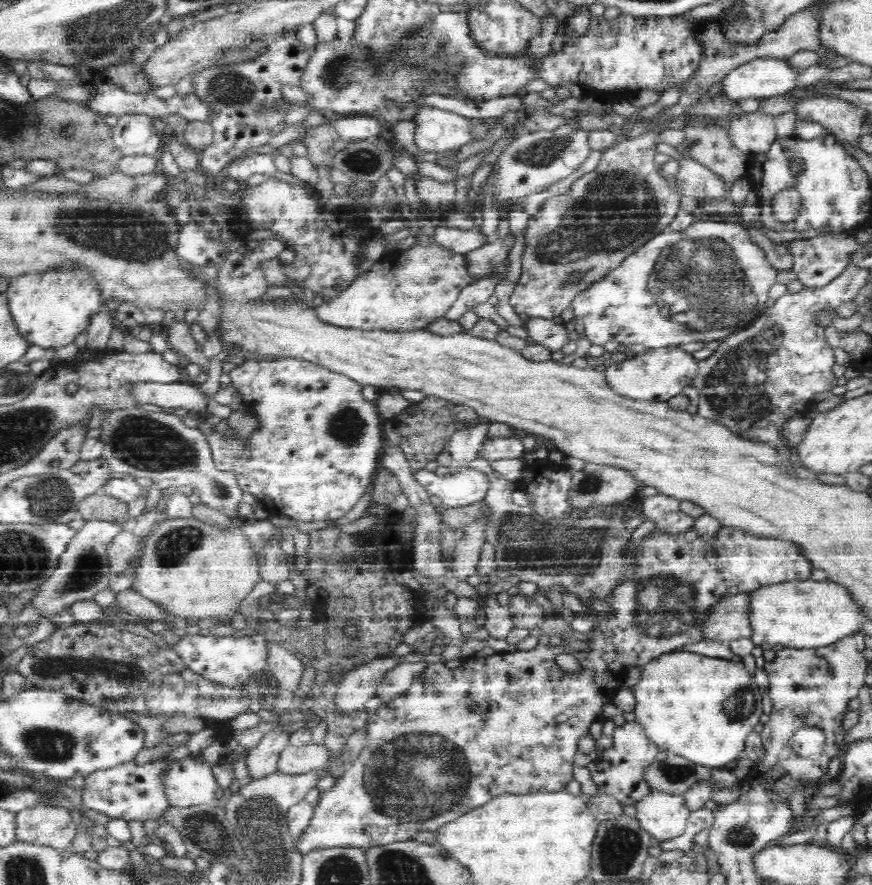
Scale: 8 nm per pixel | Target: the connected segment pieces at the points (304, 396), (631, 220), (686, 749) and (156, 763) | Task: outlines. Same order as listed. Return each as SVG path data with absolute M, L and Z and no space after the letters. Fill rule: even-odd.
M251 358L248 361L244 361L243 364L238 365L228 373L231 385L238 392L238 395L242 397L248 406L250 406L250 414L252 414L257 422L255 432L246 436L240 437L233 433L222 433L216 431L216 426L207 422L208 416L194 410L191 412L192 416L198 420L197 429L206 436L208 443L212 447L212 455L214 455L215 466L222 471L228 473L234 472L237 477L239 487L243 492L253 494L262 502L262 504L270 507L274 515L284 514L286 518L297 520L299 523L303 522L334 522L346 512L350 512L356 503L367 491L370 490L372 482L375 476L382 470L381 468L381 456L384 452L386 441L385 434L383 432L384 423L381 421L379 409L374 402L368 402L362 395L362 389L364 386L359 382L352 380L344 375L320 368L320 366L289 358L279 359L264 359L264 358Z
M654 133L618 143L614 149L601 156L600 164L595 171L575 180L564 194L548 197L544 206L534 216L529 217L523 233L525 249L521 255L521 277L509 297L509 303L518 315L550 320L554 316L561 316L567 308L571 308L578 294L585 293L585 290L606 278L610 272L618 268L626 256L630 256L652 236L668 228L672 218L680 210L681 195L674 192L670 179L659 169L660 162L657 161L655 148L660 143L678 148L686 143L685 133ZM578 268L587 270L587 275L581 283L572 288L564 288L568 274Z
M674 650L647 662L640 682L634 686L632 691L636 704L633 712L644 727L647 737L663 751L672 751L696 764L723 768L730 762L738 762L744 755L746 738L761 727L762 695L756 687L753 675L742 662Z
M167 753L163 757L145 764L138 764L138 762L130 760L112 766L112 768L92 772L85 777L85 787L81 796L84 806L102 812L111 819L140 820L143 823L148 820L162 822L164 813L170 808L163 778L170 767L179 760L180 758L175 758L171 753Z

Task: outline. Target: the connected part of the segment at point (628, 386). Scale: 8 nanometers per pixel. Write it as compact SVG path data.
M677 347L635 349L631 359L613 363L609 369L604 369L604 378L608 378L610 388L630 399L667 403L670 398L683 395L684 387L692 384L696 370L698 363L694 357Z

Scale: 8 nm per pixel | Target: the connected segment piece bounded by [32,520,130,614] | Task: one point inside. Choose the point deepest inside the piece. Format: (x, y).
(84, 570)

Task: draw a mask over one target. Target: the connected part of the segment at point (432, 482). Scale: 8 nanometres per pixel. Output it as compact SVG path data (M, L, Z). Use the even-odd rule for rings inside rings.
M456 465L446 472L411 467L411 474L418 484L424 486L430 494L441 498L442 504L450 508L480 503L489 489L487 476L468 465Z

